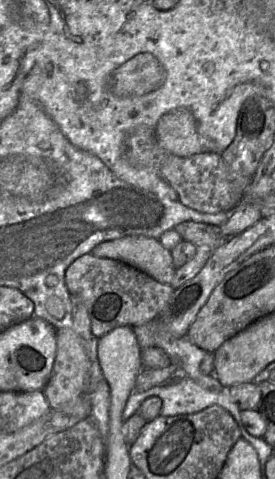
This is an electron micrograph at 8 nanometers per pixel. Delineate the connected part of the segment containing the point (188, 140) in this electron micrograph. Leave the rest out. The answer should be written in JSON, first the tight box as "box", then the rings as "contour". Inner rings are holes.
{"box":[156,108,207,157],"contour":[[[185,108],[172,110],[159,119],[156,138],[166,152],[176,157],[207,153],[198,132],[197,120]]]}

